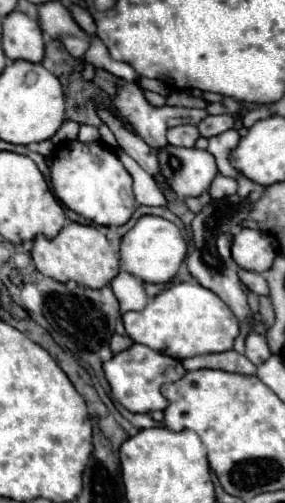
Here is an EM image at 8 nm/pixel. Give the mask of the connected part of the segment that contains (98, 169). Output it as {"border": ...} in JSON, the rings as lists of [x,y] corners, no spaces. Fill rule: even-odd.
{"border":[[[65,143],[55,153],[51,165],[51,183],[63,205],[97,225],[125,225],[135,211],[135,197],[131,189],[133,179],[117,155],[103,143]]]}

